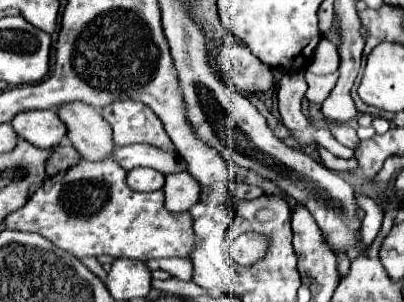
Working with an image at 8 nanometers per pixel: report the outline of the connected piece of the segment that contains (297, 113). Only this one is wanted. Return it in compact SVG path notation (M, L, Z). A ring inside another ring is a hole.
M304 69L300 71L288 71L280 83L278 83L278 109L282 115L282 123L290 131L290 135L300 143L300 145L322 145L330 153L350 159L352 149L340 145L328 129L318 129L310 123L310 119L302 113L302 99L306 95L306 81L304 81Z

